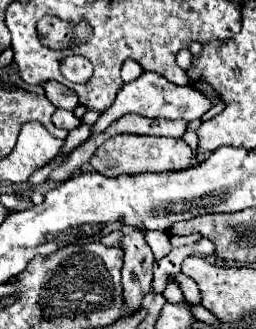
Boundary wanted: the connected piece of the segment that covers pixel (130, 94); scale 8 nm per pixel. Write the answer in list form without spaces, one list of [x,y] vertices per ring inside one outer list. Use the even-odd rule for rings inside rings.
[[[143,72],[137,80],[129,82],[129,84],[123,84],[123,88],[119,90],[115,102],[111,108],[107,108],[99,120],[93,124],[93,134],[101,134],[109,124],[113,124],[113,120],[121,118],[123,114],[141,114],[141,116],[147,116],[147,118],[165,118],[165,120],[197,120],[201,118],[207,110],[211,108],[211,102],[195,88],[191,86],[177,86],[169,80],[165,80],[163,76],[157,76],[153,72]]]

